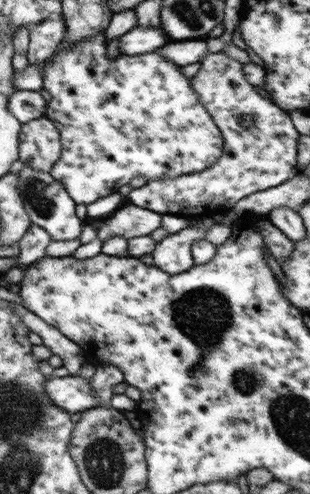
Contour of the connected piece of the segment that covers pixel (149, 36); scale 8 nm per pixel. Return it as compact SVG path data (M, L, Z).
M133 28L119 37L119 52L136 56L163 47L170 38L160 28Z

